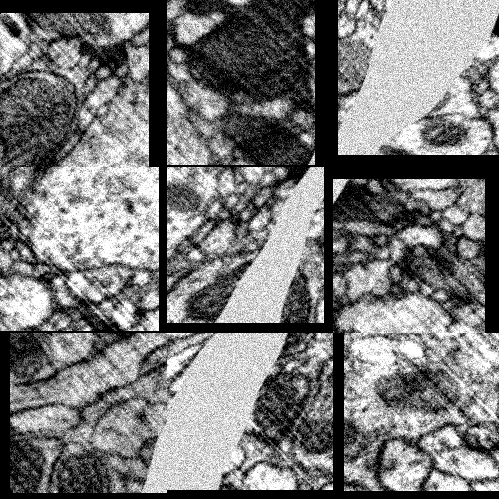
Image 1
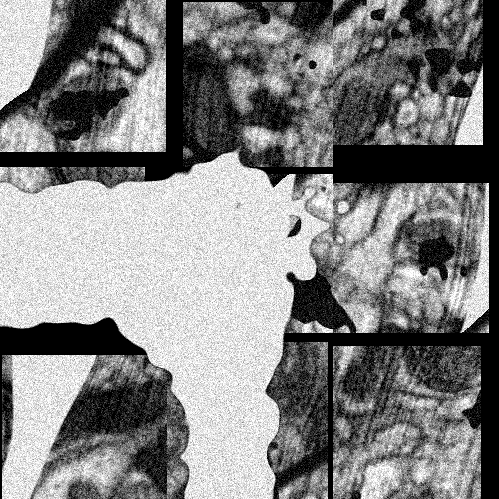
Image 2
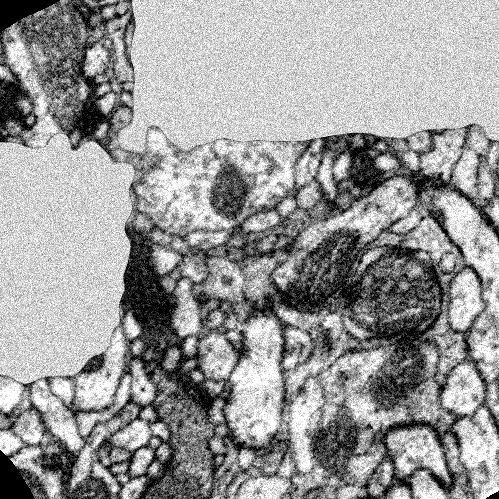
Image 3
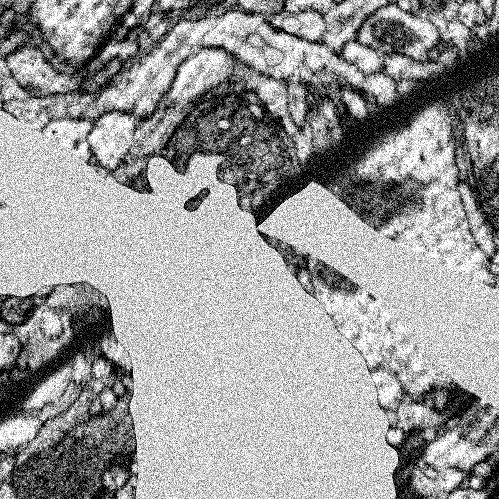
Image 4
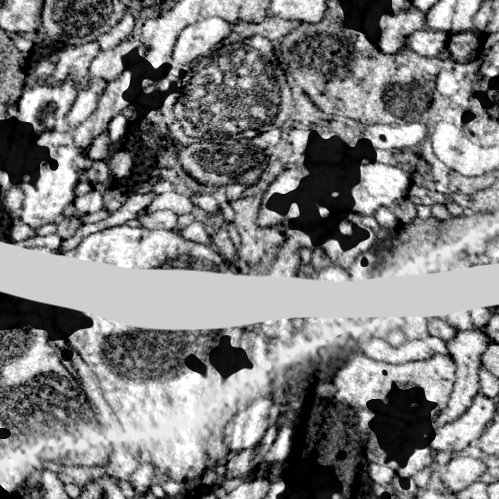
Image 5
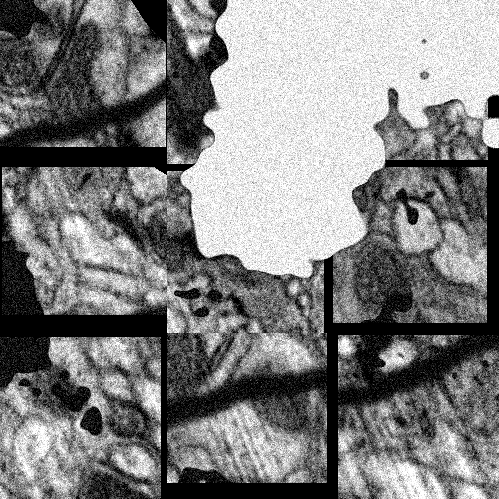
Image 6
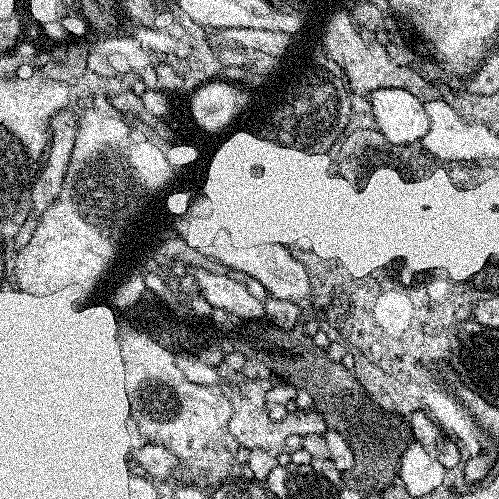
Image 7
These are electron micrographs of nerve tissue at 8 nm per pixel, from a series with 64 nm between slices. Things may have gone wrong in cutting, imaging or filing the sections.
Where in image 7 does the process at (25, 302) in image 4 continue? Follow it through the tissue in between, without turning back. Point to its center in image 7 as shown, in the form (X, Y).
(492, 278)

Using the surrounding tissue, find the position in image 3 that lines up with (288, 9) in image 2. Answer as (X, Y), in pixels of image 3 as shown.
(101, 128)

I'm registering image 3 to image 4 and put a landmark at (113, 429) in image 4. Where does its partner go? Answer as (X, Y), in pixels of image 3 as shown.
(196, 452)

